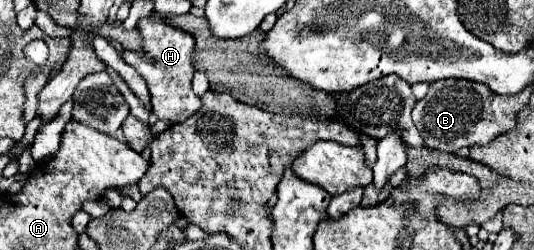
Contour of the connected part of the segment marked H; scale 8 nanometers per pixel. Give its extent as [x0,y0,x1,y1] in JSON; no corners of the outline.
[123,17,201,123]

